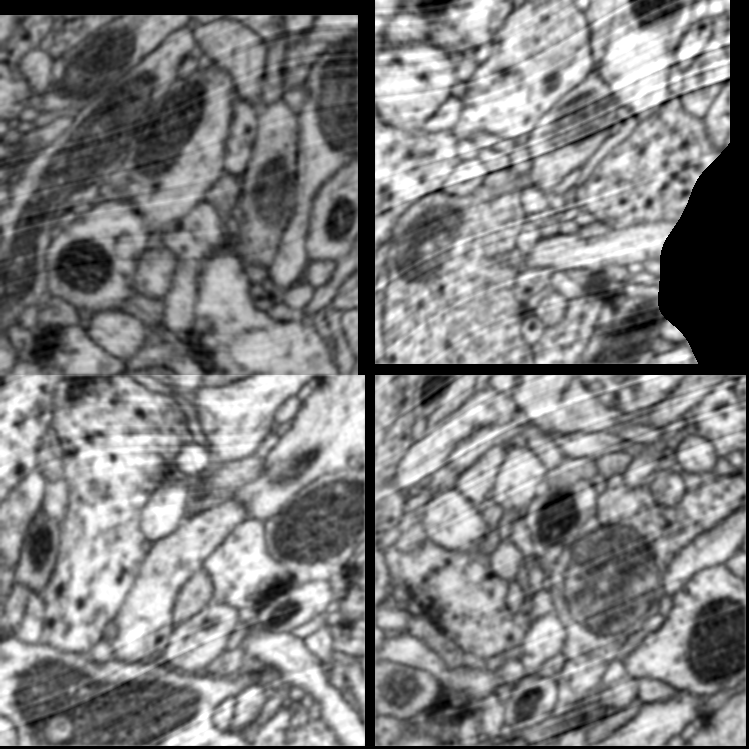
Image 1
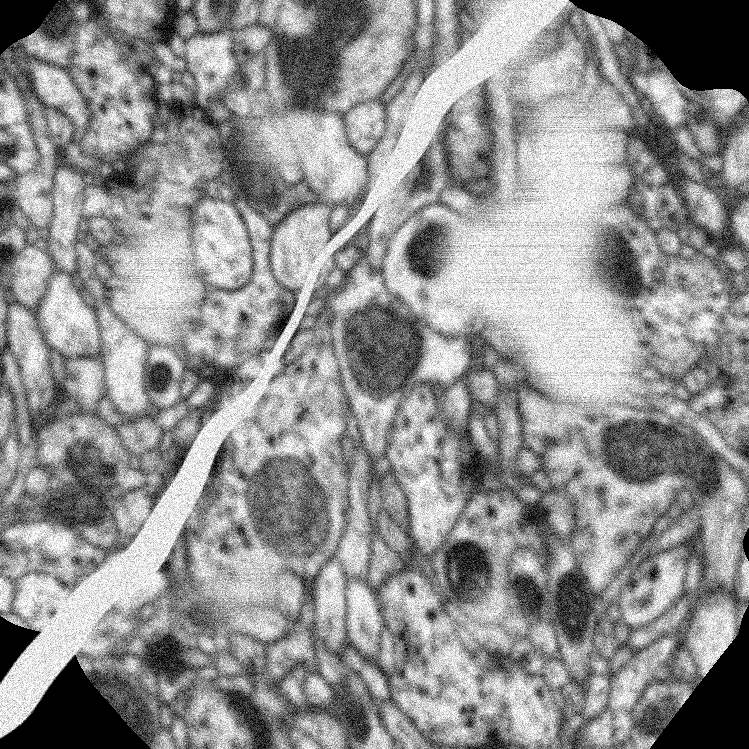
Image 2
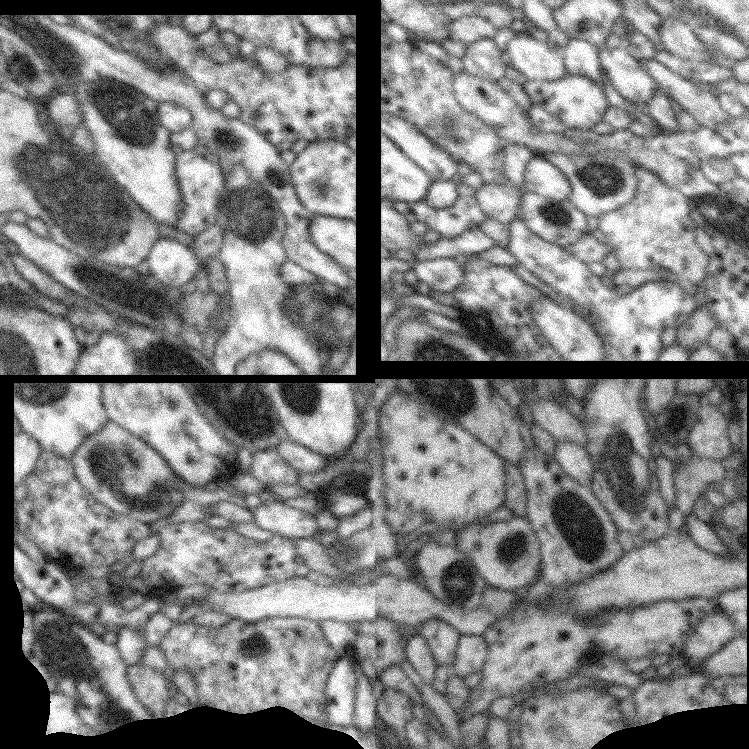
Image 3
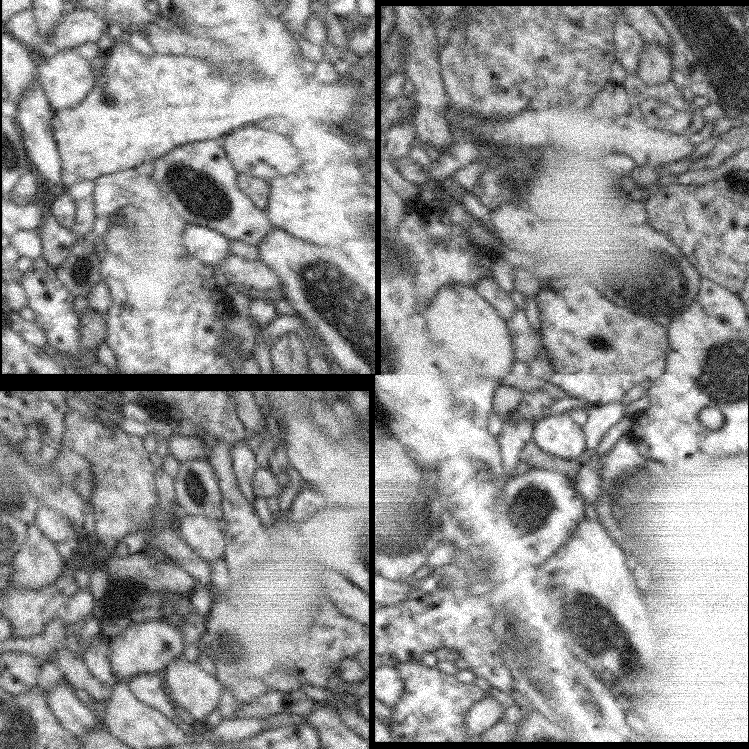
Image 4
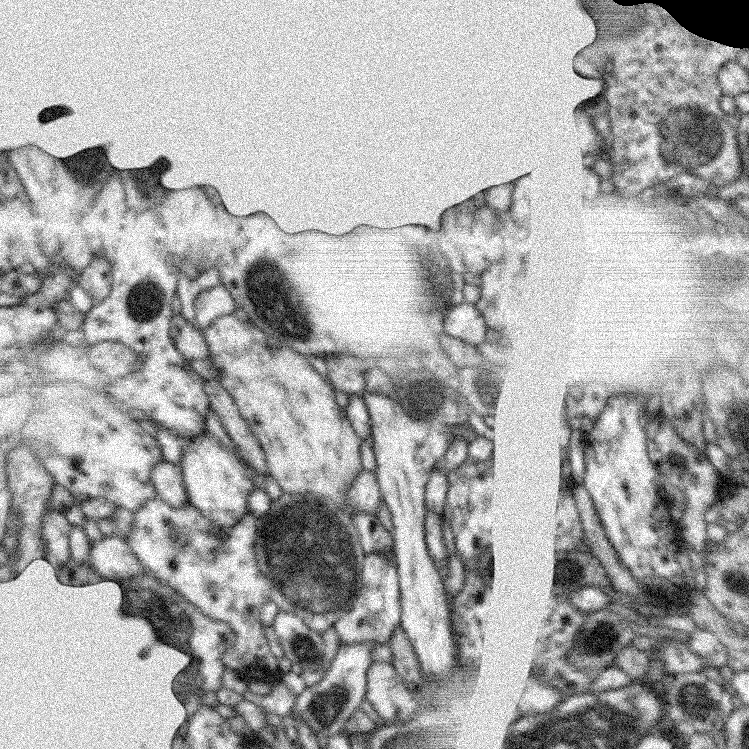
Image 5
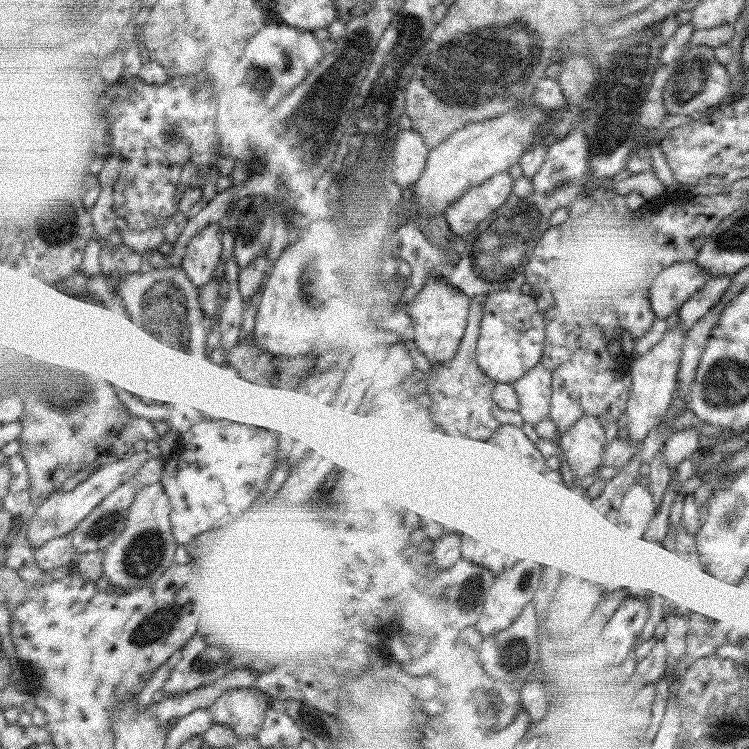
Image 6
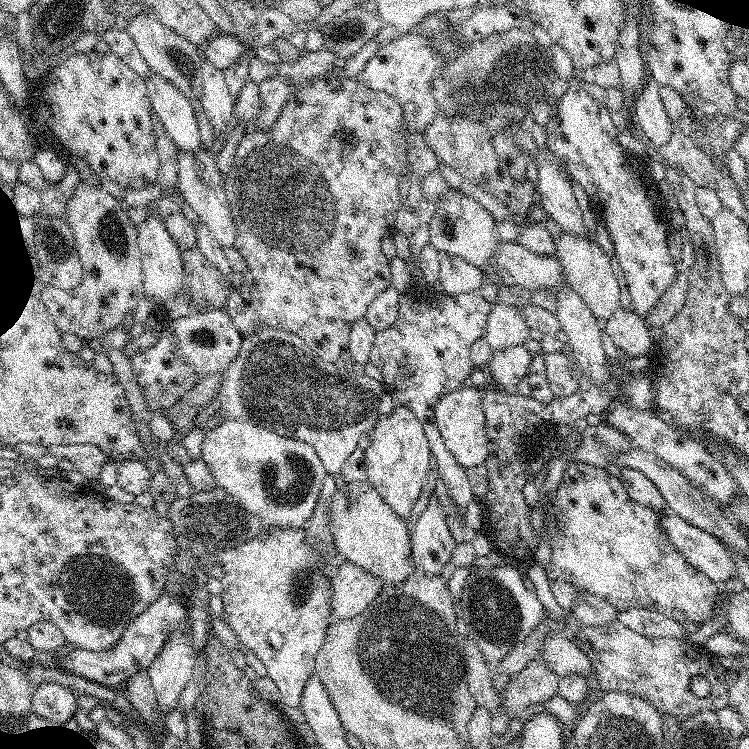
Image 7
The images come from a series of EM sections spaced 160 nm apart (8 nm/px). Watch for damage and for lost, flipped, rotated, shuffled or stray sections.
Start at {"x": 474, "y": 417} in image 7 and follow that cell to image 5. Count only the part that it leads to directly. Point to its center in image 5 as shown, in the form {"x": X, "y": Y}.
{"x": 267, "y": 269}

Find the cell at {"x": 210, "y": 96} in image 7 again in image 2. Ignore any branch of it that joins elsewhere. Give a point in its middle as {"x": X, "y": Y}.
{"x": 330, "y": 593}

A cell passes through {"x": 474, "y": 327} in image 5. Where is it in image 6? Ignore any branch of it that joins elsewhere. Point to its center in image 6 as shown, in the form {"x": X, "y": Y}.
{"x": 509, "y": 594}

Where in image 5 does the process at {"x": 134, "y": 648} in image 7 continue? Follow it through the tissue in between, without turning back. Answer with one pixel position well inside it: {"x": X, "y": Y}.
{"x": 92, "y": 444}

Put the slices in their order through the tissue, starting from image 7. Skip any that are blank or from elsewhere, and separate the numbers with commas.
7, 2, 6, 3, 4, 1, 5

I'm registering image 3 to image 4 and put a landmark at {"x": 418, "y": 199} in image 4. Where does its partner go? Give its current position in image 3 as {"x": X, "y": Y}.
{"x": 368, "y": 518}

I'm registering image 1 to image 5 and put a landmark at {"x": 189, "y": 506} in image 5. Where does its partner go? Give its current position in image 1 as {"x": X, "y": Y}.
{"x": 434, "y": 120}

